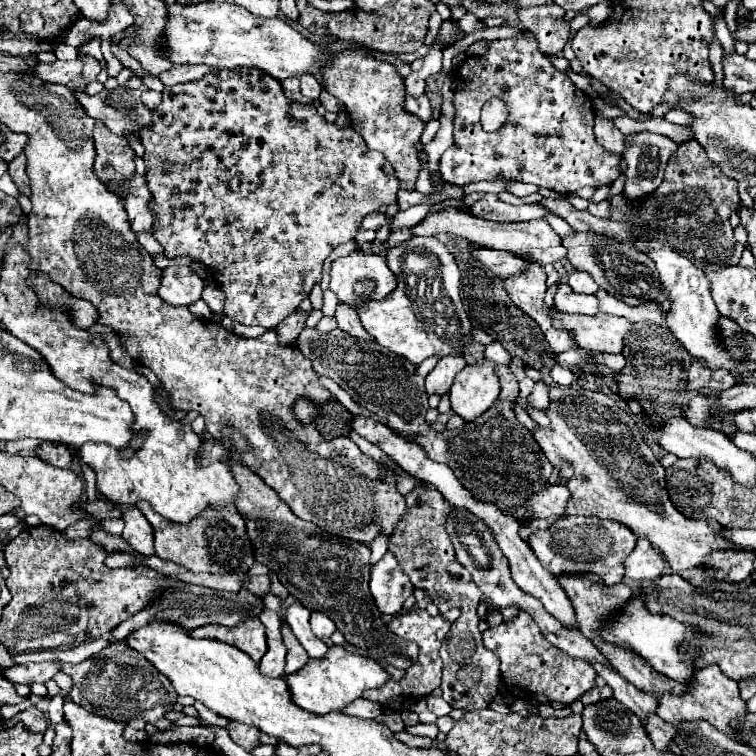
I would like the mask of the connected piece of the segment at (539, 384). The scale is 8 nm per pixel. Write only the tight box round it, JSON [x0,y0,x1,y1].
[528,381,550,411]

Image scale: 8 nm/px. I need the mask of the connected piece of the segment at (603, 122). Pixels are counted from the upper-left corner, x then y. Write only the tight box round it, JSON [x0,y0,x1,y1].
[594,115,622,155]

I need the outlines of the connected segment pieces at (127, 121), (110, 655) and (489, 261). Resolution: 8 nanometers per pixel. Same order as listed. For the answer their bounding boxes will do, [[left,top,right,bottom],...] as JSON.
[[74,87,152,137],[60,641,178,723],[470,247,524,277]]

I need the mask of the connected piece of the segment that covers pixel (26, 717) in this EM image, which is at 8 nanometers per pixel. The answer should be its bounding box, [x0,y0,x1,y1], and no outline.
[6,705,48,733]

